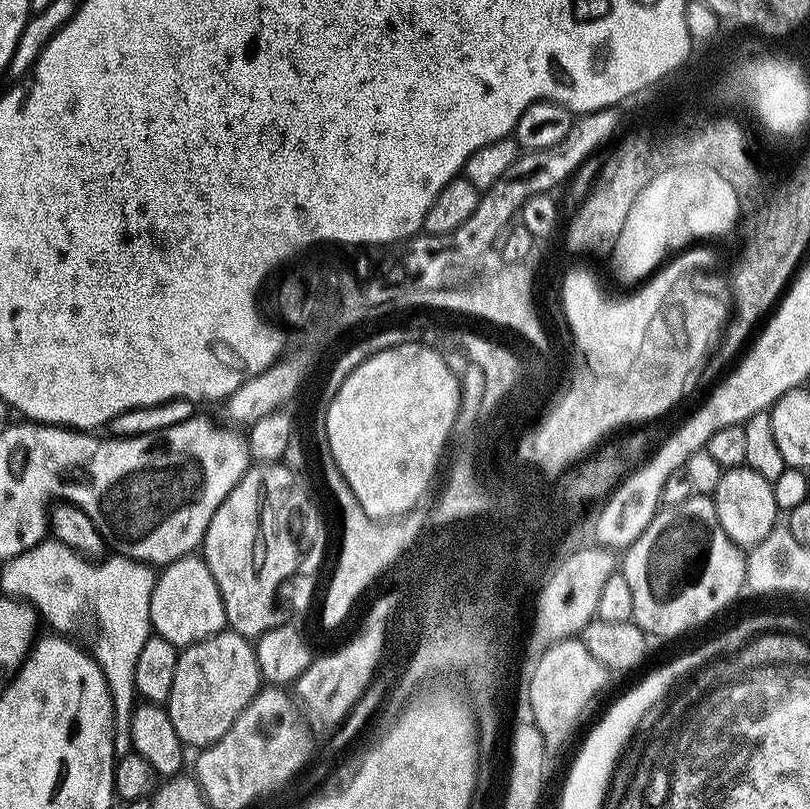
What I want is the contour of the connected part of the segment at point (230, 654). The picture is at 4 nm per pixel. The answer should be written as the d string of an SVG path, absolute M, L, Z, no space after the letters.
M225 630L197 644L187 645L180 652L174 686L170 686L170 698L166 705L181 744L193 744L193 749L199 750L222 738L261 687L256 650L249 637Z

